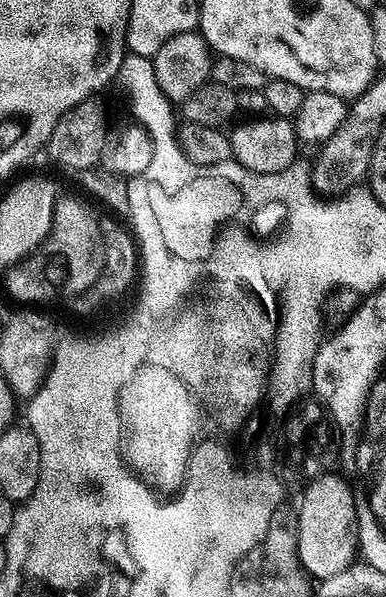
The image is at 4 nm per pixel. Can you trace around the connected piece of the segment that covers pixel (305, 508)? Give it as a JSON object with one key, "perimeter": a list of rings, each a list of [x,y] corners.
{"perimeter":[[[321,474],[308,482],[302,490],[303,500],[297,510],[299,565],[315,581],[332,577],[357,559],[359,526],[355,524],[351,484],[342,474],[333,474]]]}

